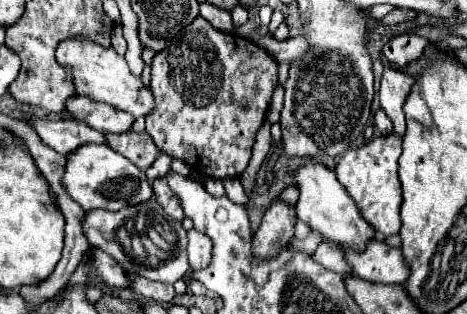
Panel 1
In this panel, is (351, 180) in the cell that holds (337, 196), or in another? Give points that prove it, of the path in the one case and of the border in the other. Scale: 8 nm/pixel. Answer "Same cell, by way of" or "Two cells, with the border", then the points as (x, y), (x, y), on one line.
Two cells, with the border (335, 170), (338, 182), (344, 186), (346, 192), (354, 200), (355, 205), (360, 208), (362, 216), (374, 227), (375, 232)

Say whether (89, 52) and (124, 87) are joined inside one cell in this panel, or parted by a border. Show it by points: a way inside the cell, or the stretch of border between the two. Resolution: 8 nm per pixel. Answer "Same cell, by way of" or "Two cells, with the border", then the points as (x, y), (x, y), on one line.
Same cell, by way of (99, 80)

